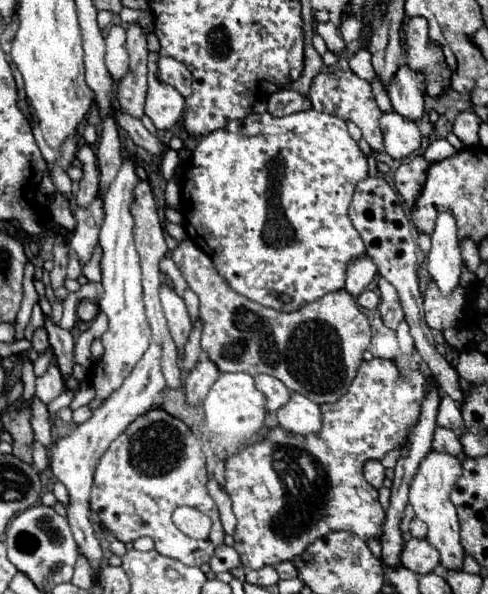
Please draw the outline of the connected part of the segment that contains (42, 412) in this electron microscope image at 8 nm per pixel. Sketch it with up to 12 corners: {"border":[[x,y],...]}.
{"border":[[32,398],[32,428],[46,448],[54,442],[50,434],[48,408]]}

